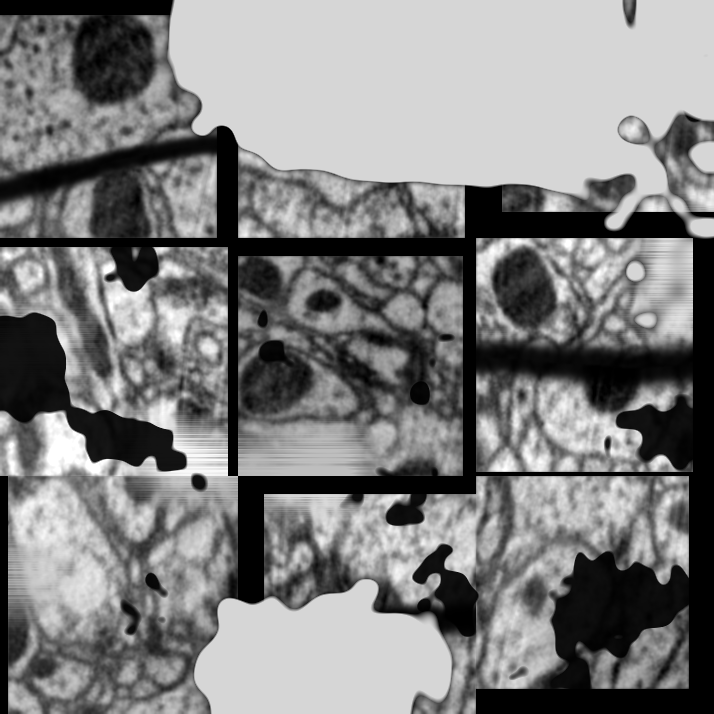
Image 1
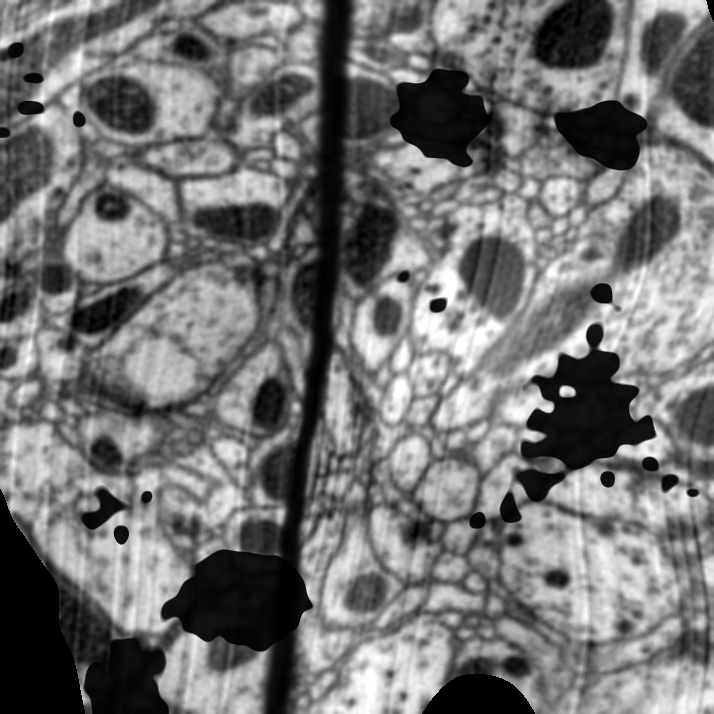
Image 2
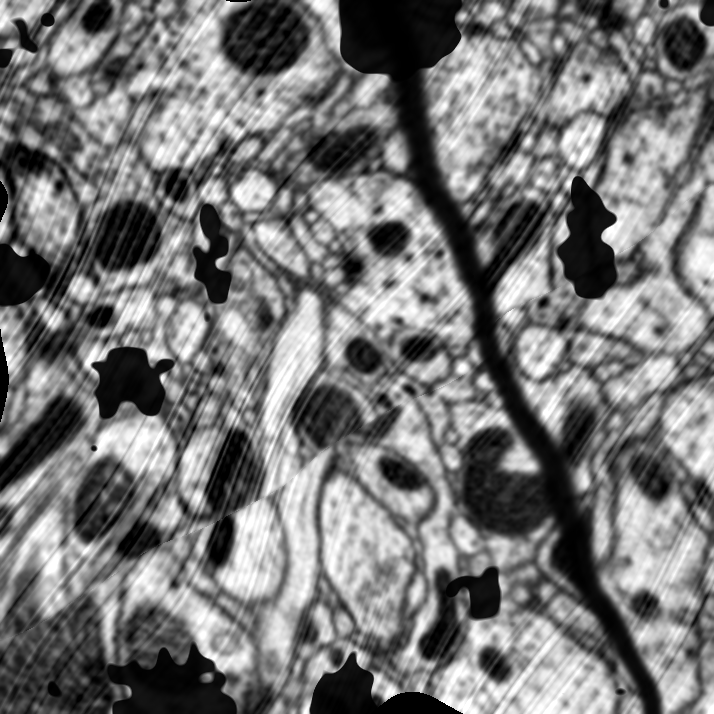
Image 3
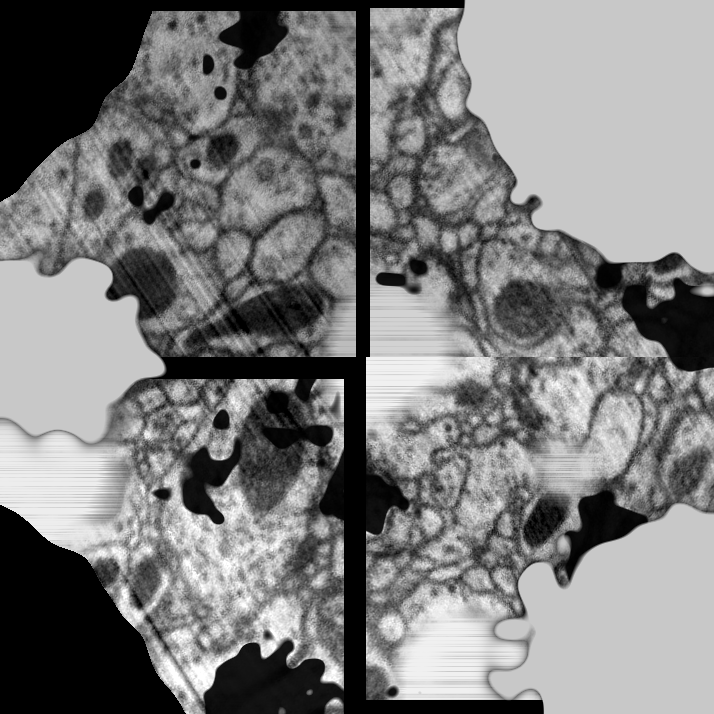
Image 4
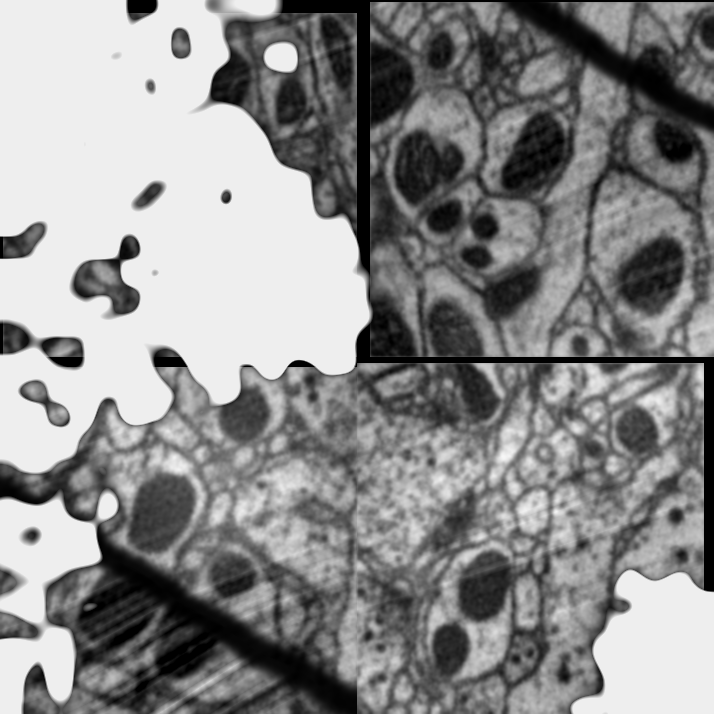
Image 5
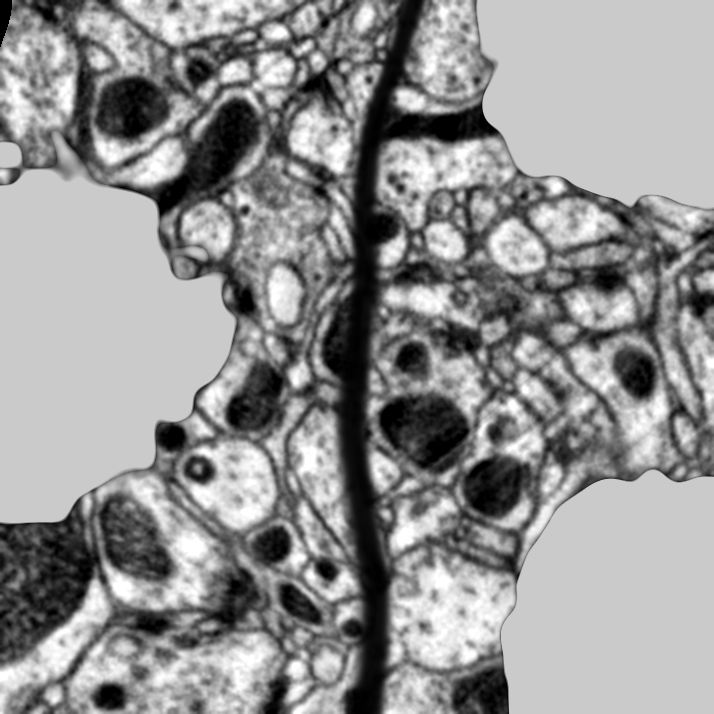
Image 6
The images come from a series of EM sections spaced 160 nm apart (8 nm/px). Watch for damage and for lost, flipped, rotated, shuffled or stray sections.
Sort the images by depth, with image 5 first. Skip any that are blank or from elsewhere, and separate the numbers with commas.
5, 3, 6, 2, 1, 4

